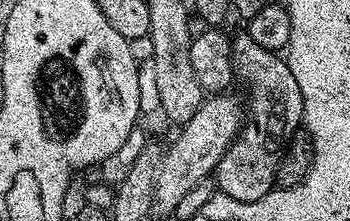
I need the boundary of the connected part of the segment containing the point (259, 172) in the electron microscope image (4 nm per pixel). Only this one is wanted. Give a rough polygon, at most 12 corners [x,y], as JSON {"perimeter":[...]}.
{"perimeter":[[247,30],[231,36],[247,87],[239,135],[213,179],[253,202],[303,122],[286,59]]}

